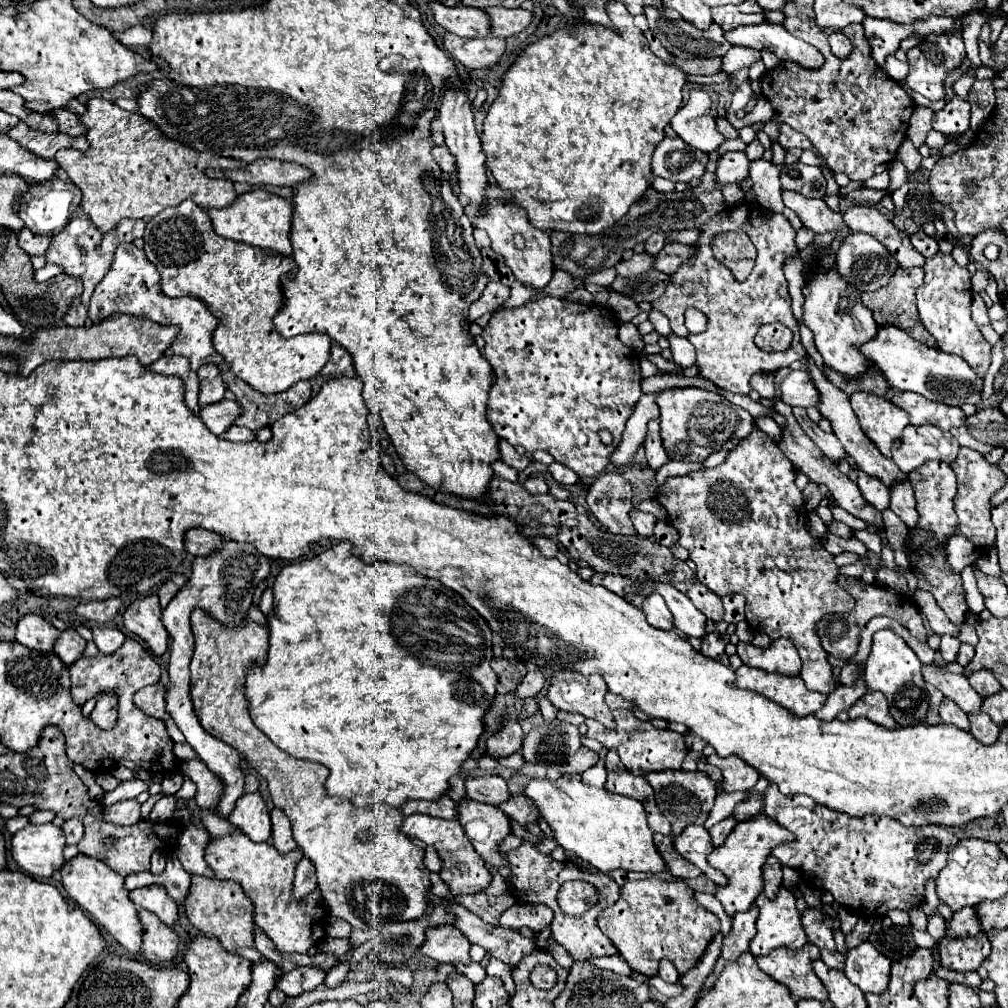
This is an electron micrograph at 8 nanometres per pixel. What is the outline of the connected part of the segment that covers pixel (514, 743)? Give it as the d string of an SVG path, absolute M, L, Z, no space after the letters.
M506 721L500 733L488 737L488 753L494 759L502 759L520 751L522 745L522 727L518 721Z

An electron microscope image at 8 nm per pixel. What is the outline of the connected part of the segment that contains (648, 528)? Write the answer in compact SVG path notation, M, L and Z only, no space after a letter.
M632 511L632 525L638 531L638 535L642 537L652 537L654 535L654 525L656 525L656 517L650 513L642 513L642 511Z

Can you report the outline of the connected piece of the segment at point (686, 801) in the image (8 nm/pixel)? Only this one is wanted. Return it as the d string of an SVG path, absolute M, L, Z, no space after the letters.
M654 771L646 775L646 781L652 785L656 793L656 803L660 811L666 815L666 819L672 823L672 833L680 835L688 825L702 825L708 819L708 813L714 805L716 789L710 785L710 779L702 771Z

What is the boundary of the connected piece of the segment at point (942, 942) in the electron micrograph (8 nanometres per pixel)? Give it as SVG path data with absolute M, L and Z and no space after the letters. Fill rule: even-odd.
M980 931L974 937L942 937L936 943L940 965L952 971L976 971L990 953L990 941Z

